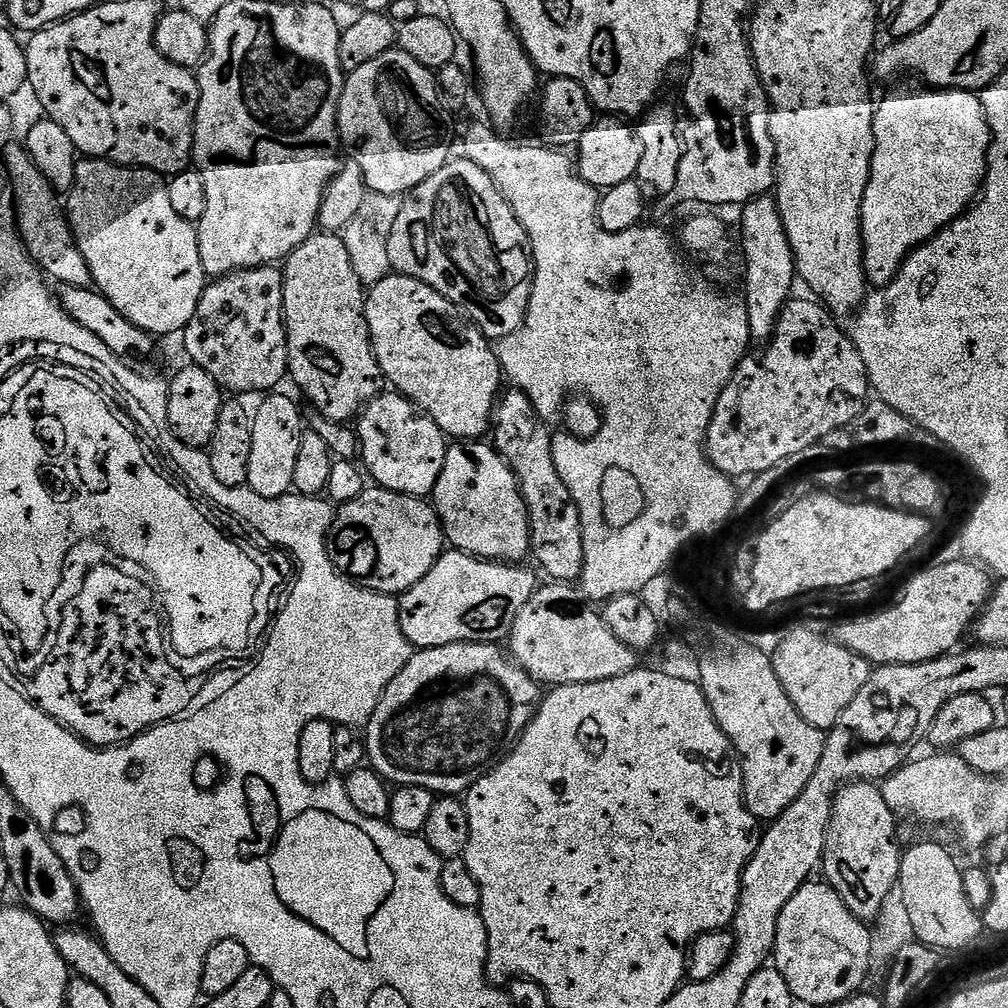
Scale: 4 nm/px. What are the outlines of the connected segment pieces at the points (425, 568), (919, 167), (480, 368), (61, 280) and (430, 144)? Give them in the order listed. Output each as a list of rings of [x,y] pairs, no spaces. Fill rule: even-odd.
[[[379,486],[365,487],[362,494],[358,494],[358,498],[354,498],[350,502],[339,505],[335,509],[334,519],[332,522],[332,530],[328,537],[328,552],[332,555],[332,562],[336,565],[336,571],[347,576],[349,580],[366,588],[370,592],[380,592],[384,596],[399,597],[401,594],[409,592],[422,578],[426,578],[426,574],[430,574],[430,570],[438,562],[438,558],[443,556],[446,551],[446,541],[444,538],[444,528],[440,524],[440,515],[436,513],[435,507],[427,499],[418,496],[407,496],[406,494],[398,494],[394,490],[386,490]]]
[[[924,90],[928,92],[900,92],[897,96],[888,96],[875,105],[874,114],[874,158],[870,170],[870,182],[866,186],[866,194],[860,211],[860,235],[864,237],[864,274],[873,289],[883,290],[896,279],[904,261],[911,252],[924,247],[927,240],[932,240],[947,224],[952,224],[963,216],[979,197],[984,179],[988,173],[988,151],[992,145],[992,131],[984,113],[979,95],[972,90]]]
[[[390,274],[367,289],[364,313],[369,324],[373,354],[385,381],[391,386],[393,384],[399,395],[405,396],[415,408],[430,417],[444,431],[445,437],[456,442],[479,441],[489,435],[494,423],[498,397],[502,392],[500,361],[488,337],[479,330],[472,330],[468,340],[444,340],[440,320],[432,313],[428,296],[430,289],[426,282],[399,274]]]
[[[16,144],[10,145],[4,152],[4,168],[8,171],[9,178],[12,179],[10,195],[16,205],[16,218],[24,238],[24,248],[28,252],[28,257],[35,262],[37,268],[44,273],[49,281],[57,280],[57,285],[78,286],[79,288],[93,287],[92,275],[88,273],[88,267],[84,264],[82,250],[78,250],[76,245],[76,239],[72,233],[72,223],[68,220],[68,213],[62,203],[61,193],[57,192],[54,186],[50,186],[50,182],[46,182],[42,170],[38,170],[38,166],[34,166],[27,147],[20,145],[19,148]]]
[[[399,50],[382,54],[374,58],[374,62],[366,62],[366,66],[358,66],[358,70],[347,73],[340,112],[336,115],[343,151],[362,166],[362,178],[366,178],[369,193],[391,196],[410,194],[419,184],[426,182],[430,174],[442,170],[442,166],[448,163],[453,152],[447,119],[449,117],[440,104],[440,90],[436,87],[436,72],[422,66],[422,62],[414,62],[410,54]]]

